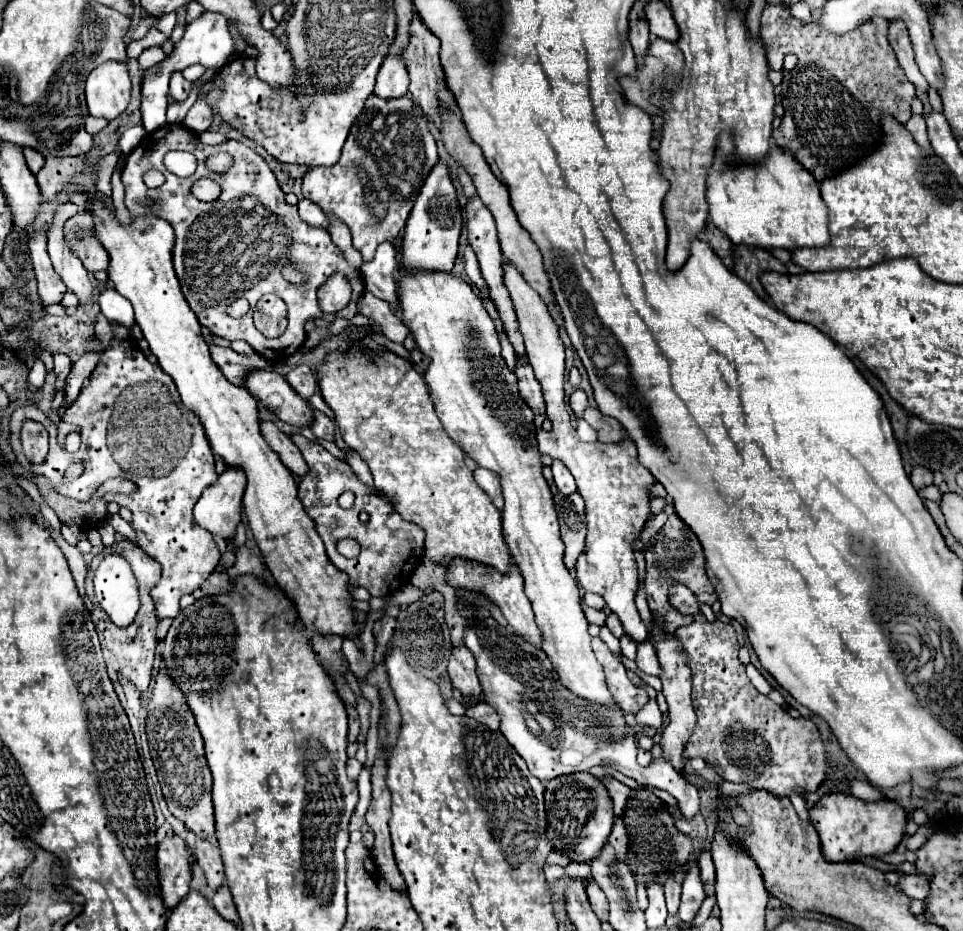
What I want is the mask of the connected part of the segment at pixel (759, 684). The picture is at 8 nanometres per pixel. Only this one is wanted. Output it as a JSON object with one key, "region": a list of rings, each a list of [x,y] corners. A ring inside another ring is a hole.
{"region":[[[748,664],[748,666],[746,666],[746,672],[748,672],[750,682],[754,684],[754,688],[756,688],[760,694],[770,694],[772,686],[770,686],[770,682],[768,682],[760,672],[758,672],[758,668],[754,668],[752,664]]]}

